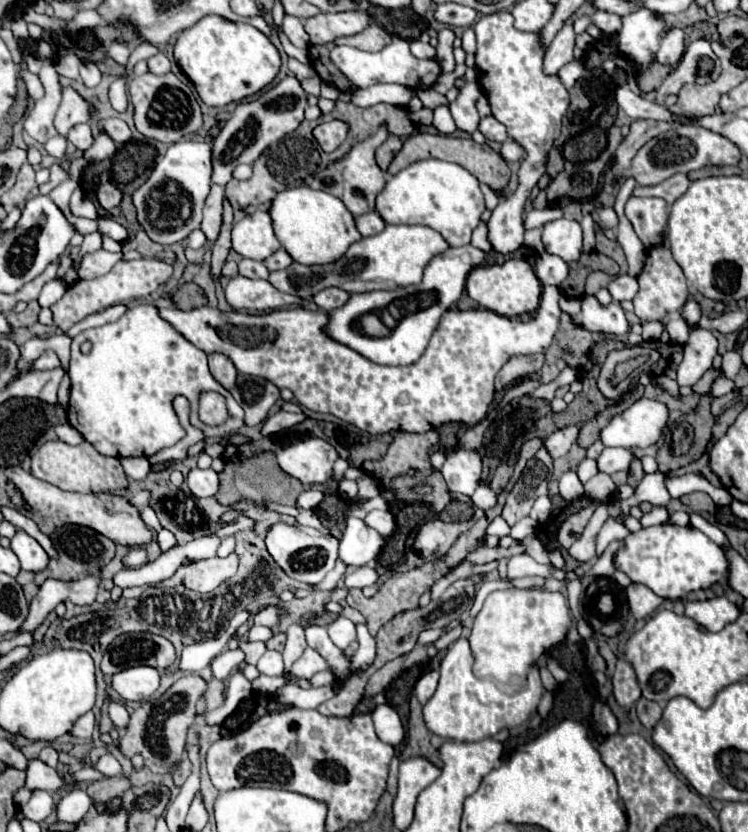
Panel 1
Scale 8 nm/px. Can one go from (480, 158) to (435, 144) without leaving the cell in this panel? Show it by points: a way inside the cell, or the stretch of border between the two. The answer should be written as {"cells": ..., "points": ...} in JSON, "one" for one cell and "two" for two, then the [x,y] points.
{"cells":"one","points":[[458,152]]}

